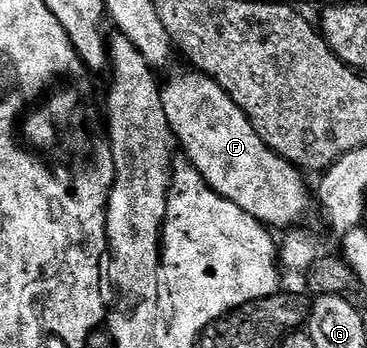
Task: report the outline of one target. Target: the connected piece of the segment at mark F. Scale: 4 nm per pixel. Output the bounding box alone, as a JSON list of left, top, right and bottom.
[160,68,308,227]

